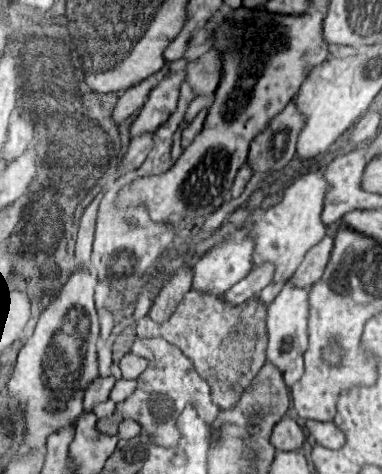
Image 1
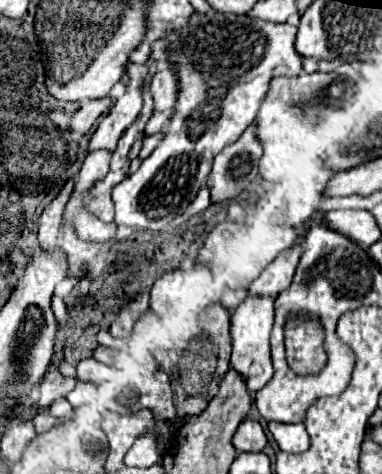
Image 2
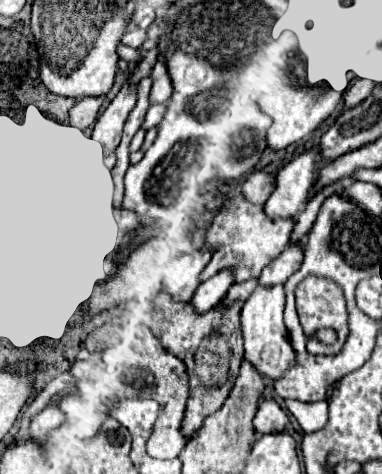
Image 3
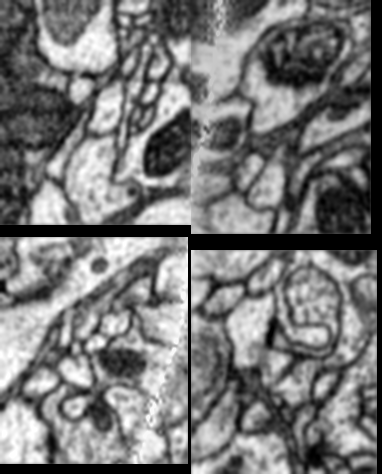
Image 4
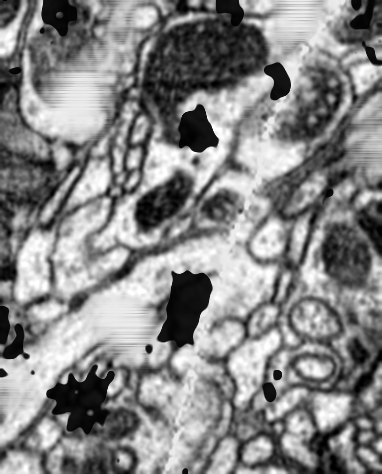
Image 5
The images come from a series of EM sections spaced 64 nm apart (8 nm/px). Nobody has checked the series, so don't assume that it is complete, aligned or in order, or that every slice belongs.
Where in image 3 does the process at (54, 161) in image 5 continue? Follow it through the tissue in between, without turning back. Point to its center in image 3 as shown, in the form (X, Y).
(83, 115)

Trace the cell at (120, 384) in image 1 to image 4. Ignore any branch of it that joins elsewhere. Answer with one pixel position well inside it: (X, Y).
(97, 342)

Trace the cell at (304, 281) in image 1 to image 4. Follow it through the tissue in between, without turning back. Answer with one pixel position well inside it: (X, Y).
(264, 279)

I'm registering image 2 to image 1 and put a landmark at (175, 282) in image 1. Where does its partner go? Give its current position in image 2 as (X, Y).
(136, 291)

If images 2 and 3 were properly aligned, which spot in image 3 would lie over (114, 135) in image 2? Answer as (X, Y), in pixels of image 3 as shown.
(121, 123)

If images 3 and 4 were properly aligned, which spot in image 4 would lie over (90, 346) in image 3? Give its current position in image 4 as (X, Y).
(85, 317)

